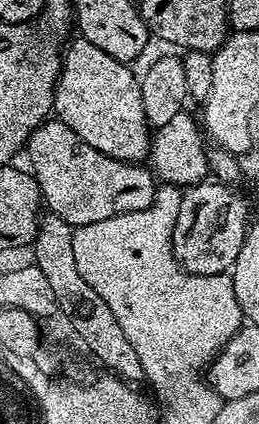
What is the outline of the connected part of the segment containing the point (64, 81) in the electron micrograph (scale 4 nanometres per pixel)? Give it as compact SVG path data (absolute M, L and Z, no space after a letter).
M74 37L63 51L61 74L57 78L57 91L53 97L53 114L60 122L67 124L67 128L71 128L79 140L87 140L91 148L120 162L140 163L150 153L151 125L143 112L138 75L133 75L129 70L132 69L126 63L107 56L103 48L95 48L95 44L86 38Z

